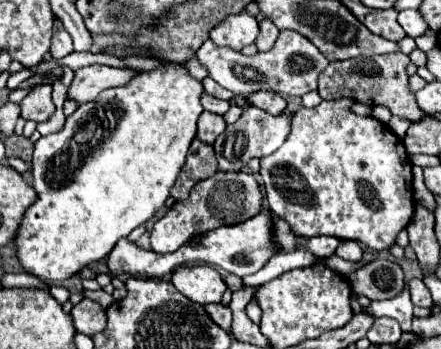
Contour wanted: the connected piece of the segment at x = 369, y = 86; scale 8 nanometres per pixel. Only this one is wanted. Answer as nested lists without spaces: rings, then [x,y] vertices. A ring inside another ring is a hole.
[[[390,53],[390,55],[374,55],[374,57],[356,57],[346,61],[332,61],[318,79],[318,93],[322,99],[340,99],[340,95],[352,95],[360,103],[372,103],[374,105],[386,105],[390,107],[392,115],[406,117],[412,123],[422,119],[422,111],[416,105],[416,99],[412,93],[408,93],[408,73],[406,65],[410,63],[408,55],[404,53]],[[358,63],[370,63],[368,71],[362,71]]]

